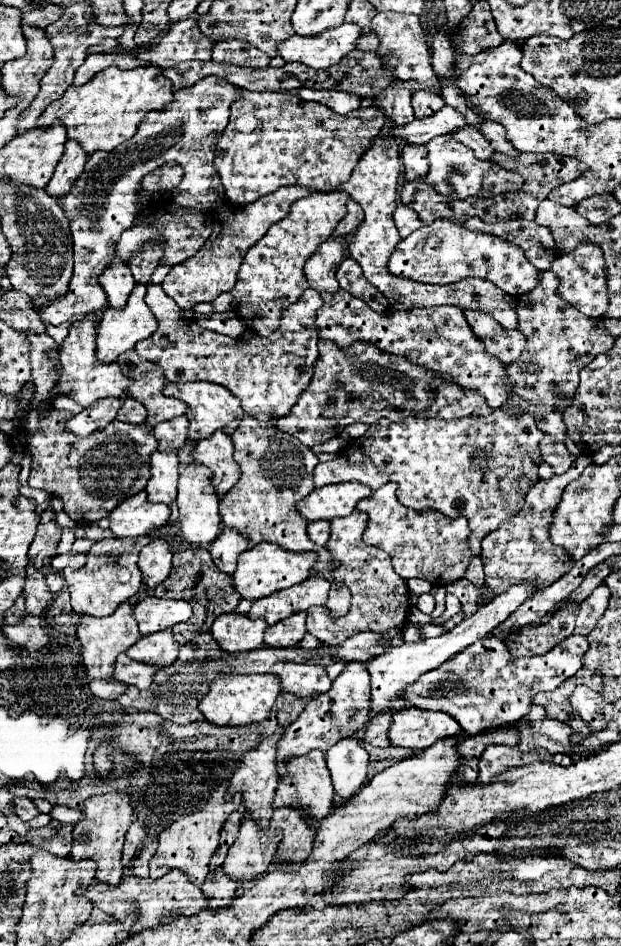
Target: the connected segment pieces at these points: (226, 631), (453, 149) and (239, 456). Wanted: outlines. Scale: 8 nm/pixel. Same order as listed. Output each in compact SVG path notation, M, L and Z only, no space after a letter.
M222 614L212 624L212 636L224 652L248 652L264 646L264 630L268 628L264 618L250 620L240 614Z
M438 136L430 140L426 148L428 148L428 162L430 162L426 182L434 186L434 190L442 196L452 196L458 200L466 200L470 196L492 198L504 192L514 192L524 184L524 178L520 174L504 170L496 166L494 162L484 162L484 160L474 158L474 152L468 146L464 146L462 142L454 142L452 138Z
M249 414L243 415L238 430L232 434L232 442L236 448L234 460L240 466L240 482L220 500L220 516L224 526L238 530L252 544L274 542L290 552L316 552L318 562L314 564L310 576L320 574L332 584L326 610L330 610L332 618L344 616L350 610L350 590L334 582L332 570L338 568L338 564L332 564L332 556L326 548L316 546L308 538L308 522L294 508L300 498L304 498L316 488L312 476L318 464L318 456L314 456L312 450L298 442L294 436L278 432L278 428L272 422L258 422Z

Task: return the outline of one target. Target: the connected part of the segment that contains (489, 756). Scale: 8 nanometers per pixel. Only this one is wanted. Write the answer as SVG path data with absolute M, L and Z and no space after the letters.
M488 746L478 764L478 782L490 784L494 776L506 772L506 768L530 764L530 754L518 750L518 746Z

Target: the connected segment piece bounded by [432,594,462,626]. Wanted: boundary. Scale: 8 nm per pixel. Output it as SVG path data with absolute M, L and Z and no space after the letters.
M448 594L446 596L446 610L444 610L444 614L442 616L438 616L438 618L432 618L432 624L438 624L438 626L442 626L446 620L450 620L454 614L458 614L462 610L462 604L460 604L460 600L456 598L456 596L452 596L452 594Z

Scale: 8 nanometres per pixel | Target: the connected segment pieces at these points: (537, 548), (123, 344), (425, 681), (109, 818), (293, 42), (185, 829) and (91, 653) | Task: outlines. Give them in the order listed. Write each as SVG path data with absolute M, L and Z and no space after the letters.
M580 454L576 458L576 466L572 466L566 474L562 476L552 476L550 480L538 480L530 494L526 496L524 508L512 516L508 522L502 522L498 530L490 532L482 540L482 562L484 562L484 572L486 572L486 586L494 594L502 594L506 588L518 584L518 582L538 582L538 588L544 590L556 580L560 580L568 570L572 568L572 558L562 550L560 546L554 546L550 540L550 518L554 514L554 506L558 506L562 498L562 490L566 488L568 482L576 480L582 470L592 462L590 456Z
M136 284L130 298L128 298L128 304L122 310L112 310L112 308L104 310L104 316L98 322L98 340L96 340L96 344L98 344L96 356L100 362L106 362L106 364L116 362L116 358L122 352L134 348L134 344L138 340L148 338L156 330L156 318L150 312L148 304L144 302L144 296L146 296L146 284Z
M484 636L450 662L422 674L418 682L406 686L402 698L420 710L442 710L462 726L466 736L478 736L482 732L512 726L526 718L526 712L530 712L532 706L532 696L540 690L554 690L574 676L582 668L586 650L586 636L570 636L548 654L514 658L502 640Z
M106 794L106 796L94 796L84 804L84 820L74 826L74 840L72 840L72 852L70 858L82 860L90 858L98 864L96 870L96 880L118 886L122 882L122 846L124 846L124 836L132 824L132 808L130 808L130 796L128 794Z
M348 22L310 38L294 34L278 44L278 56L286 62L302 62L310 68L330 68L356 48L358 36L360 28Z
M228 780L222 782L220 786L216 786L204 800L204 806L200 812L196 814L188 814L188 816L182 816L178 822L174 822L168 830L164 830L160 834L160 846L158 846L158 852L156 856L152 858L150 862L150 878L158 878L162 874L166 874L168 870L182 870L190 882L202 886L206 874L208 874L208 864L210 864L210 858L212 854L216 852L218 848L218 838L220 838L220 830L226 822L226 818L236 812L240 808L240 800L238 796L226 804L224 796L226 796L226 788L228 788Z
M124 602L118 606L118 610L108 616L108 618L94 618L94 616L82 616L78 628L76 628L76 636L80 640L82 646L82 664L86 668L86 680L110 680L112 678L112 670L114 670L114 662L116 656L120 652L126 652L138 638L138 624L134 622L132 616L132 604Z

